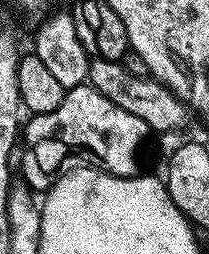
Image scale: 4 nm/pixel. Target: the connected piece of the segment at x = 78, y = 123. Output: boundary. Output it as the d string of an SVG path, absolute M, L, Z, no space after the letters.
M91 85L67 90L64 101L60 101L52 113L30 115L27 120L24 123L26 152L22 155L21 178L35 192L50 190L55 180L54 159L62 159L65 155L75 155L78 161L85 161L112 175L139 174L138 150L148 136L146 123L128 113L127 109L120 109Z

